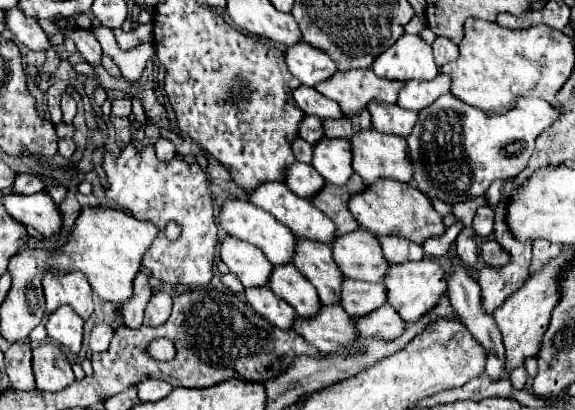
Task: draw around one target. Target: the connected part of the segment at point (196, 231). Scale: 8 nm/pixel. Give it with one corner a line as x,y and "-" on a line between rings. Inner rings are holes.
127,144
117,158
105,154
103,168
109,180
107,196
117,202
119,208
129,210
137,220
149,220
159,228
157,240
143,256
143,266
151,276
173,286
209,286
217,252
217,226
213,200
207,190
207,174
201,166
183,160
161,162
157,160
153,146
143,146
139,150
135,144
-
169,220
181,224
183,232
179,240
167,240
165,224

